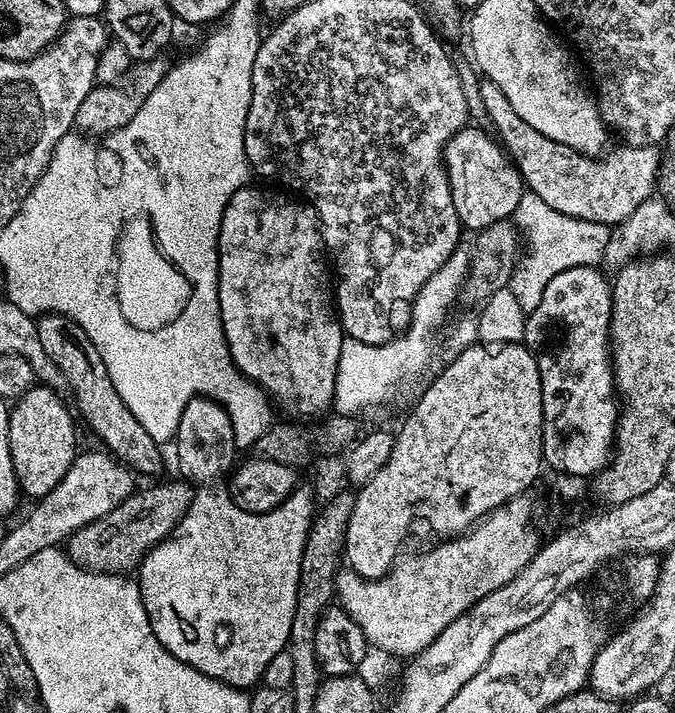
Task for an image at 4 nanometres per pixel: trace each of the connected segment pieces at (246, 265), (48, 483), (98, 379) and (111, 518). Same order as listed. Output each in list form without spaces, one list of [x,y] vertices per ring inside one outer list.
[[[253,186],[240,188],[231,196],[230,202],[223,214],[223,222],[220,224],[219,234],[219,308],[220,317],[223,320],[223,330],[226,334],[228,348],[231,350],[232,360],[237,368],[248,379],[268,393],[273,403],[282,411],[289,412],[289,417],[316,416],[320,418],[333,407],[336,398],[336,375],[338,374],[338,358],[342,354],[342,342],[345,340],[344,330],[337,319],[338,312],[334,307],[334,288],[330,283],[330,272],[324,269],[326,256],[322,251],[322,233],[320,231],[320,217],[315,208],[307,203],[296,200],[281,200],[268,193],[260,192]]]
[[[33,386],[25,396],[11,405],[8,414],[8,445],[16,482],[25,497],[39,498],[50,494],[50,490],[62,482],[66,470],[70,470],[72,460],[78,454],[77,421],[69,405],[60,401],[60,394],[47,386]]]
[[[45,312],[36,320],[38,338],[42,342],[42,350],[58,366],[65,385],[72,387],[71,403],[76,403],[75,411],[80,411],[79,419],[88,423],[88,428],[101,440],[103,447],[115,456],[121,464],[128,465],[133,473],[144,476],[156,476],[164,468],[164,456],[160,453],[161,445],[150,434],[146,434],[142,422],[130,414],[126,402],[114,390],[114,382],[110,382],[110,373],[106,371],[106,362],[102,362],[102,354],[90,342],[86,330],[78,326],[70,318],[57,312]]]
[[[176,478],[174,482],[164,482],[144,490],[139,489],[125,502],[115,507],[109,514],[79,528],[66,542],[66,551],[77,565],[96,572],[110,572],[112,575],[126,574],[135,571],[149,549],[162,541],[172,532],[174,526],[185,516],[195,496],[195,487],[188,481]]]

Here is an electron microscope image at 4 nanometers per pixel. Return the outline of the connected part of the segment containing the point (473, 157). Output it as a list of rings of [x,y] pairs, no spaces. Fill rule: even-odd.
[[[466,126],[444,148],[444,169],[448,175],[454,210],[465,229],[479,230],[494,226],[494,222],[507,220],[515,214],[515,207],[526,193],[520,171],[512,163],[499,143],[480,128]]]

